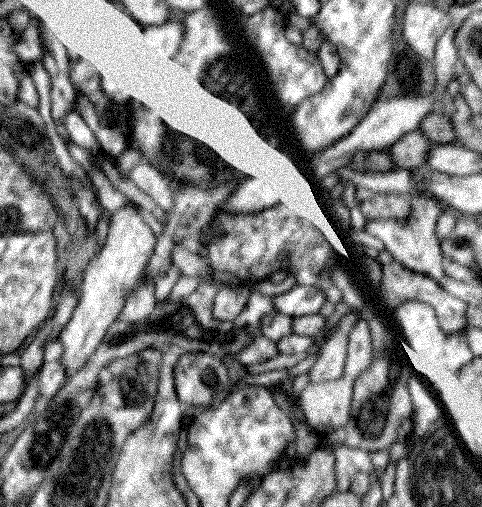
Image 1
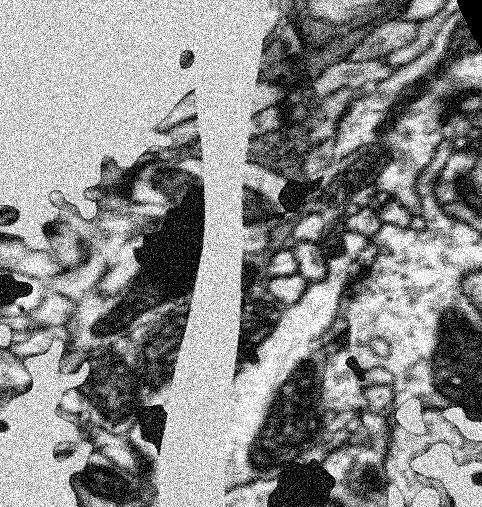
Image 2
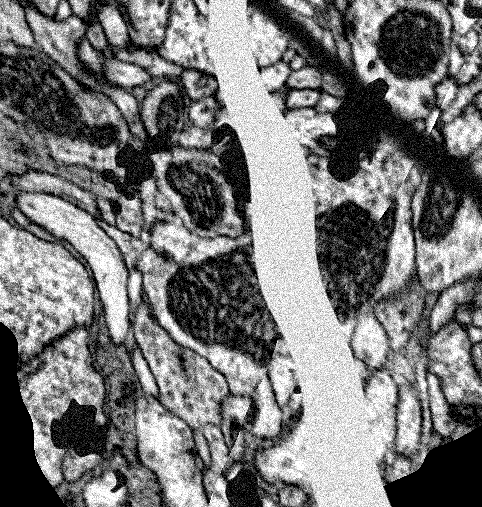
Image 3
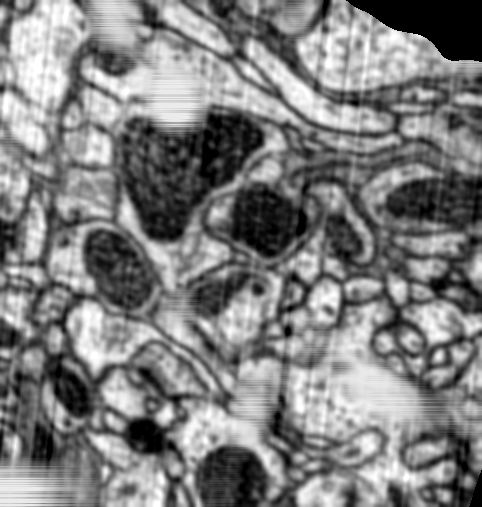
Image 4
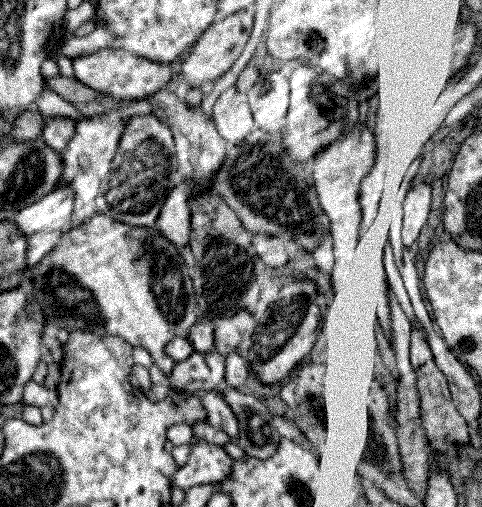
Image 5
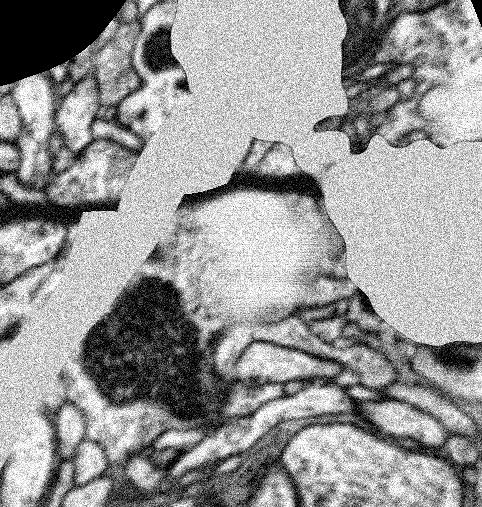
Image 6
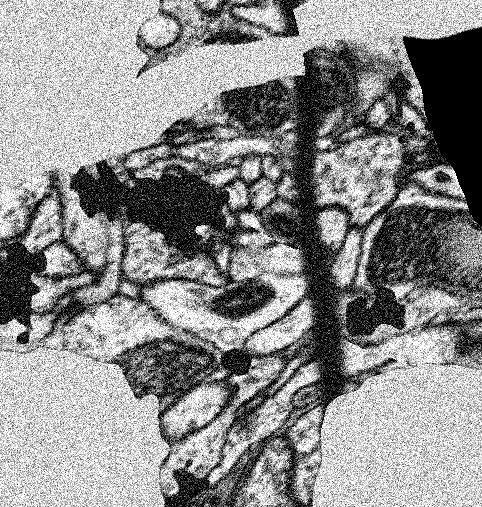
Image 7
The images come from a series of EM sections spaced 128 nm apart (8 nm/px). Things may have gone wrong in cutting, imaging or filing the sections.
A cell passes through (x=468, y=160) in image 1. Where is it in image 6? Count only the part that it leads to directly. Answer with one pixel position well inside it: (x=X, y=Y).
(x=4, y=124)

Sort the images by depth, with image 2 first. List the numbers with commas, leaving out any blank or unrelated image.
2, 5, 4, 3, 6, 1, 7

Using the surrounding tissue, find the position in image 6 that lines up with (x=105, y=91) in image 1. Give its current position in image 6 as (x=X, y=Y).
(x=134, y=458)

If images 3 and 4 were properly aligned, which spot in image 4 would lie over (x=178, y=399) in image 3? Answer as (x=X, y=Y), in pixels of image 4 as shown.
(x=178, y=45)

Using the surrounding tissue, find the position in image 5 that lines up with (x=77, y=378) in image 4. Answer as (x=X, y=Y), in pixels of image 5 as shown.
(x=31, y=184)

